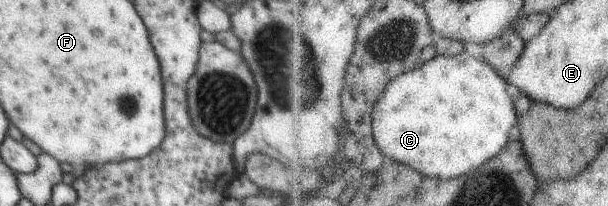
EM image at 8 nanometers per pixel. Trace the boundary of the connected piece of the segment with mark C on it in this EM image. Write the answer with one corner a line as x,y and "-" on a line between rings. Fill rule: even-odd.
464,51
458,54
458,56
438,55
424,64
424,66
417,67
392,80
390,86
386,88
384,96
378,100
378,104
374,108
374,136
376,136
378,146
382,148
382,152
384,152
389,161
398,161
402,164
407,164
414,168
414,170
423,172
434,178
452,180
452,178
466,176
472,170
478,170
480,166
490,162
490,160
494,160
496,156
500,156
506,150
506,146
510,144
510,140
515,137
512,130
515,129
514,126
516,124
519,124
519,119
518,108
516,108
516,102
514,102
514,98
510,94
510,81
507,77
503,77
501,71
488,63
485,58
482,60
482,58
476,58
474,54

